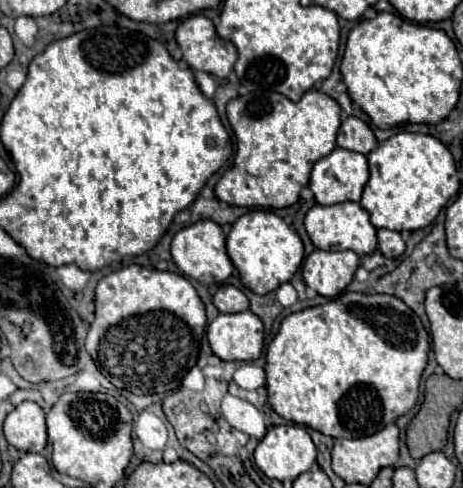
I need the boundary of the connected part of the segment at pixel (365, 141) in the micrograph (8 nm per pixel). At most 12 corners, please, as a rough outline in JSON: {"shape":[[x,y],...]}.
{"shape":[[358,117],[338,129],[338,147],[368,155],[372,129]]}

